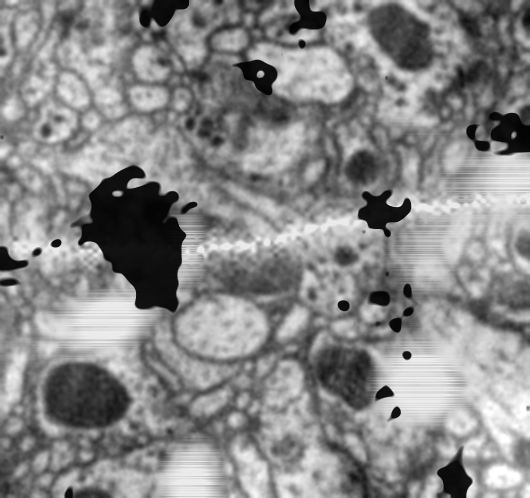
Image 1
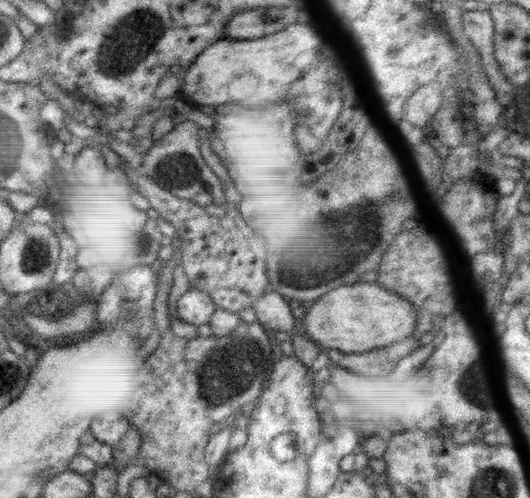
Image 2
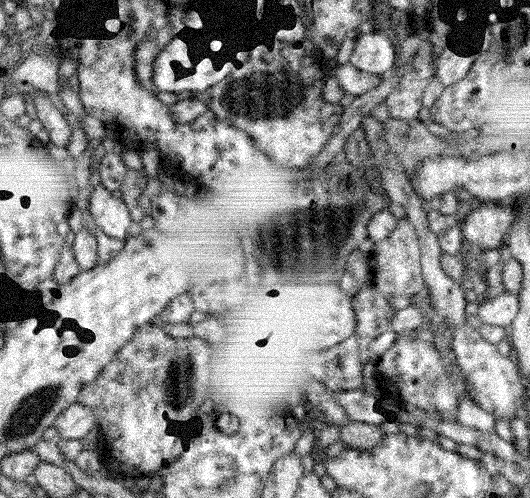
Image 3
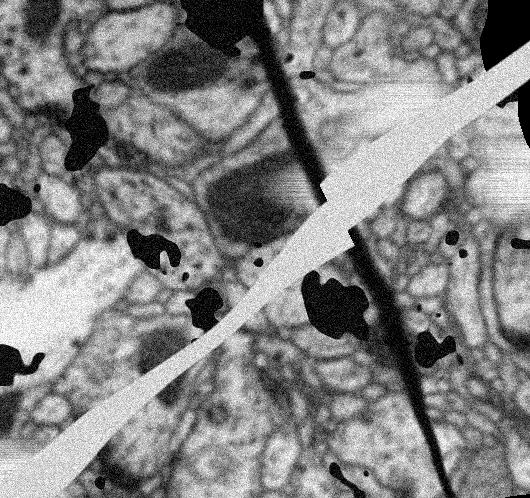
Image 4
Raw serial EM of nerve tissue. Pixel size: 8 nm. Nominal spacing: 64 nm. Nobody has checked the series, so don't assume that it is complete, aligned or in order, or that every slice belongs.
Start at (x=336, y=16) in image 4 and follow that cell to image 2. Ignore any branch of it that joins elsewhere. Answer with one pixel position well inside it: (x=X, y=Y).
(x=425, y=103)

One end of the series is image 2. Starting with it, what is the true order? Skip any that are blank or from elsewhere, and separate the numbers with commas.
2, 1, 4, 3

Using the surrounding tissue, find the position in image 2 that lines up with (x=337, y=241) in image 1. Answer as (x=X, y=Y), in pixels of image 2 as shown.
(x=230, y=244)

